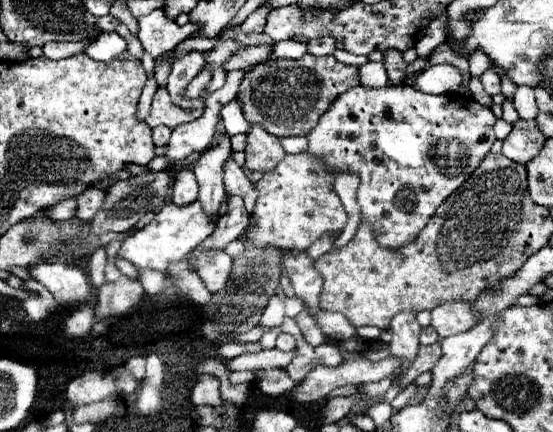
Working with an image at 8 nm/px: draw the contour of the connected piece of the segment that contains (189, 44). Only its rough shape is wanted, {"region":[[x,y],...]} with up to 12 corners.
{"region":[[186,38],[176,46],[174,58],[188,50],[200,52],[214,50],[214,38]]}

